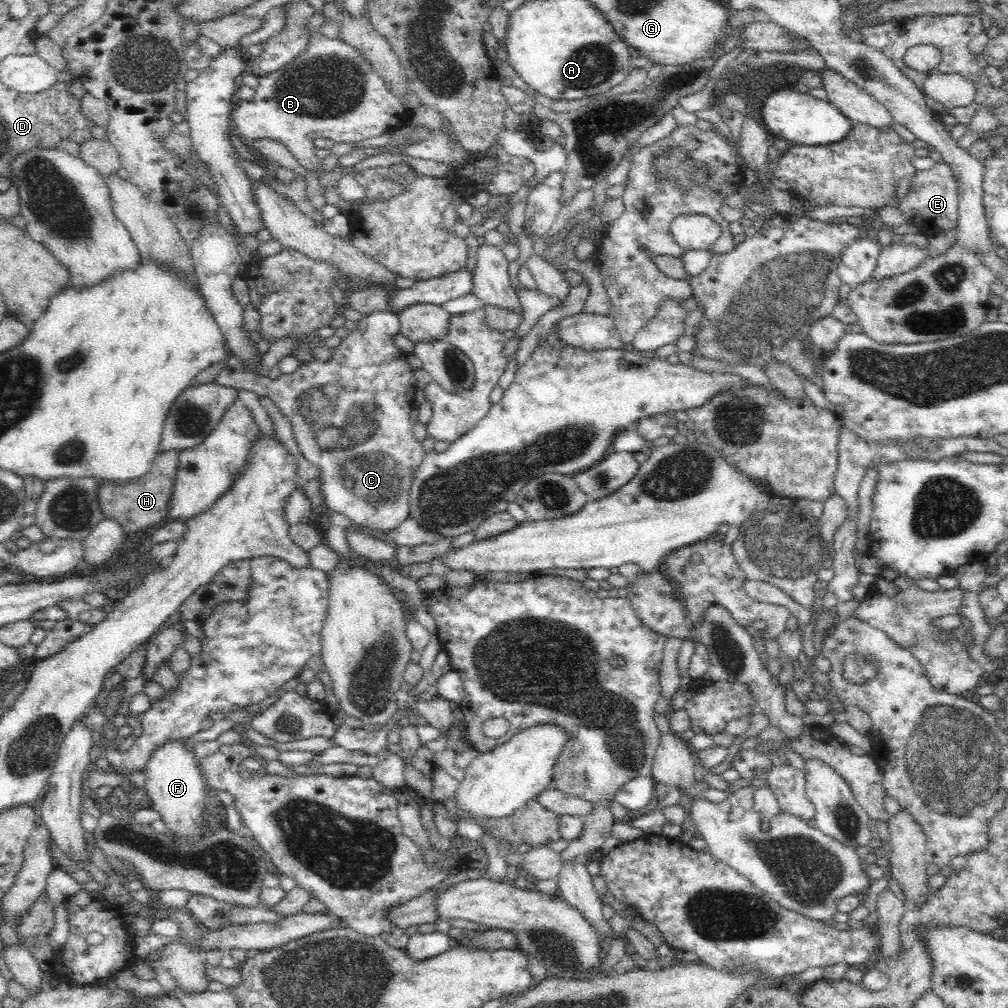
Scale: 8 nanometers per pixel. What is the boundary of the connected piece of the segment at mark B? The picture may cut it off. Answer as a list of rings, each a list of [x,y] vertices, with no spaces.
[[[316,29],[310,32],[306,50],[294,58],[290,64],[270,74],[259,74],[254,98],[240,99],[238,108],[233,110],[231,115],[234,126],[238,130],[237,134],[246,143],[261,138],[280,141],[292,152],[302,167],[316,172],[322,166],[322,159],[313,153],[314,139],[330,138],[334,143],[355,143],[373,136],[380,136],[385,132],[392,133],[395,129],[410,125],[414,109],[421,105],[421,100],[411,90],[406,92],[404,98],[398,98],[391,90],[388,90],[382,77],[373,71],[371,64],[358,54],[353,46],[341,38],[332,40]]]

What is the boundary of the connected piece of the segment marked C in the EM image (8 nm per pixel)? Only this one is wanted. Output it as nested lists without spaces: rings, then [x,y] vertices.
[[[374,311],[367,315],[362,315],[362,318],[356,322],[358,328],[349,331],[348,336],[342,339],[340,345],[332,350],[332,359],[328,362],[321,362],[315,359],[310,363],[302,363],[292,373],[282,373],[276,379],[270,379],[269,377],[261,377],[254,372],[250,372],[250,369],[242,366],[241,361],[229,355],[225,360],[226,365],[215,376],[214,381],[216,384],[222,386],[230,386],[231,388],[250,390],[255,392],[258,396],[268,396],[272,399],[276,406],[281,411],[283,416],[286,416],[292,424],[292,432],[297,442],[298,448],[302,453],[302,456],[318,467],[318,478],[322,482],[322,496],[326,503],[327,510],[336,511],[344,516],[348,517],[353,524],[358,524],[360,527],[370,527],[371,529],[380,529],[387,534],[389,530],[397,527],[401,522],[404,522],[409,515],[409,493],[411,490],[412,474],[414,470],[420,466],[420,462],[424,460],[426,452],[422,443],[414,437],[412,433],[412,422],[410,422],[410,412],[414,407],[414,394],[416,394],[416,379],[414,378],[413,368],[408,363],[408,356],[405,355],[394,343],[394,337],[399,333],[399,318],[398,315],[392,311]]]

